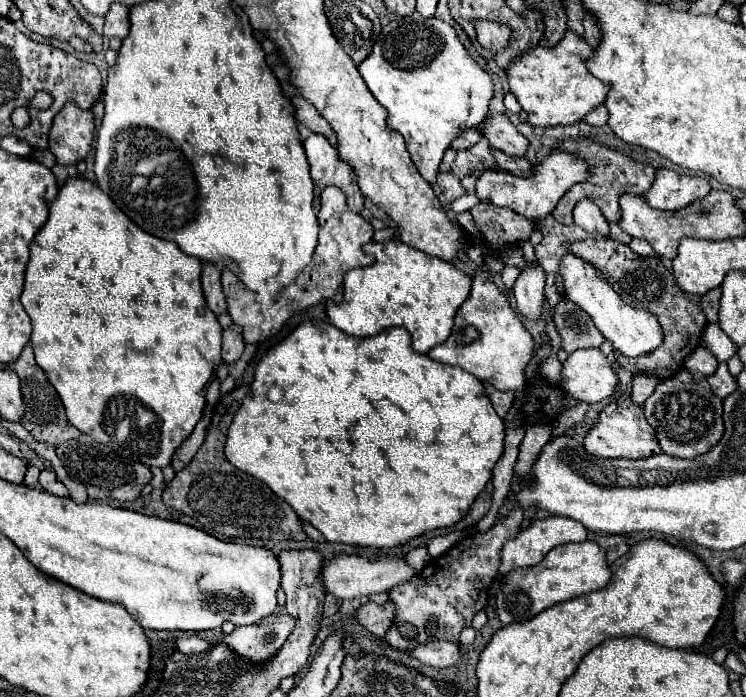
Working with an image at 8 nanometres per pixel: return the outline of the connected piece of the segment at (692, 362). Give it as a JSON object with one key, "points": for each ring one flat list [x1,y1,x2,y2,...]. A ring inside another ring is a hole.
{"points":[[697,347,697,349,689,355,689,359,685,361,685,369,689,369,689,371,699,371,699,373,703,373,705,377,711,377,711,375,717,371,717,367,719,367,717,357,715,357,713,353,709,353,707,349,703,349,703,347]]}

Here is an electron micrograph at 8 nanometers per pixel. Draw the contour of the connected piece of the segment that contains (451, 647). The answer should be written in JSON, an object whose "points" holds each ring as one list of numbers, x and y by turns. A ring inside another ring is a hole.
{"points":[[431,641,427,645,417,645,417,647,409,649,407,655,415,657,417,661,421,661,429,667,443,669,443,667,451,667,459,661,459,645,451,643,451,641]]}

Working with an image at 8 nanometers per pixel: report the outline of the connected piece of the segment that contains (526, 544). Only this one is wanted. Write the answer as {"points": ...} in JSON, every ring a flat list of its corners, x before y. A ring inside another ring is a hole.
{"points":[[545,517,545,519,537,519,525,531,521,531,515,539,507,541,507,545,503,549,499,573,505,575,505,573,509,573,515,567,533,567,553,547,567,545,567,543,583,543,583,541,587,541,587,529,581,523,577,523,575,519,569,519,569,517]]}

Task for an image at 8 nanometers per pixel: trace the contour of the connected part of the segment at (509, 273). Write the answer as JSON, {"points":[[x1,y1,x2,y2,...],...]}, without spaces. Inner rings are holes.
{"points":[[505,265,505,269,501,271,501,281,503,281,507,291,515,285,517,277,519,277,519,269,515,269,513,265]]}

